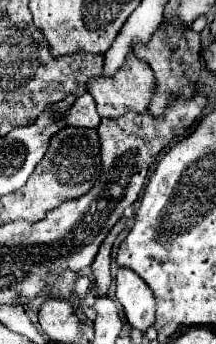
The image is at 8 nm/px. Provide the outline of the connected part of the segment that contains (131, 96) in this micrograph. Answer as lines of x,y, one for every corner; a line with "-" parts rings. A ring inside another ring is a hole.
133,51
127,55
125,63
121,69
117,69
115,75
99,75
95,79
91,79
87,83
87,91
93,95
93,99
97,101
97,109
99,109
99,115
101,117
119,117
123,115
127,109
131,111
139,111
143,113
149,105
149,99
151,99
151,91
155,87
155,77
153,77
153,71
151,67
147,65
147,61
139,59

